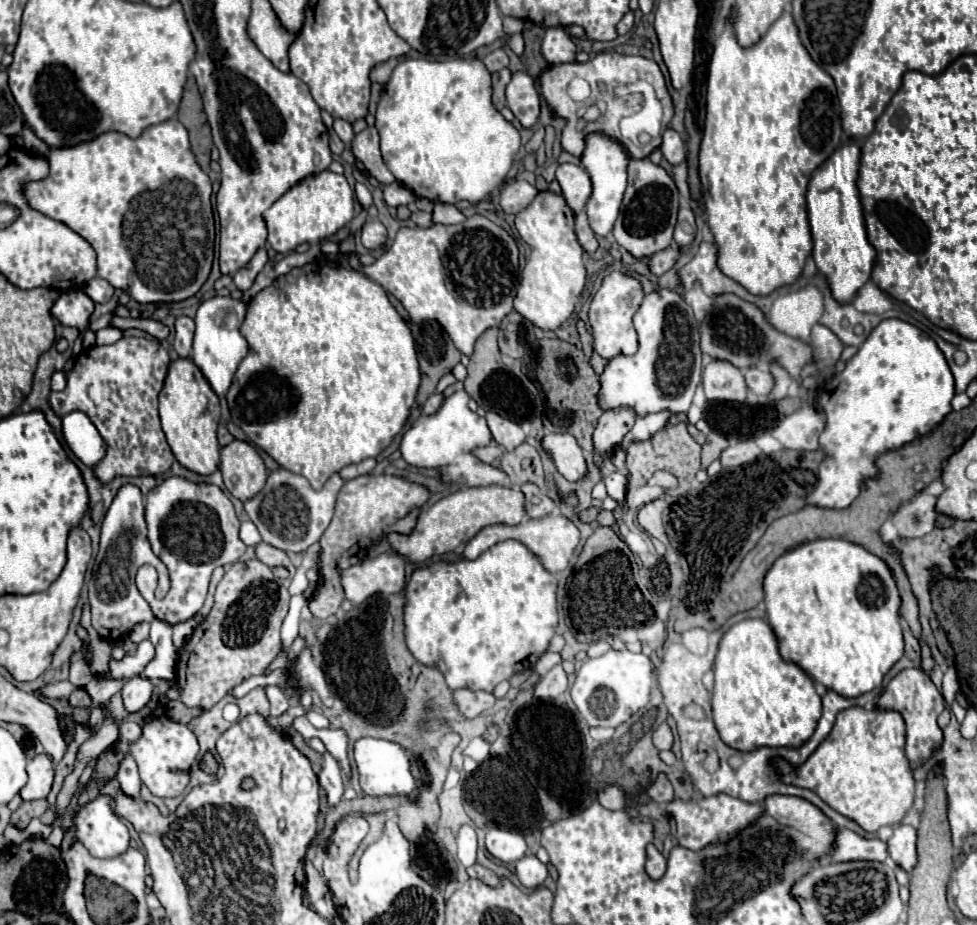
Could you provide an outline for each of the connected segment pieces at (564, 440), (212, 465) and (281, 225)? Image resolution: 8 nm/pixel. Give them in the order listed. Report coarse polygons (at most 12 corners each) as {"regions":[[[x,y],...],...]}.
{"regions":[[[568,433],[544,437],[544,449],[568,481],[586,477],[578,441]],[[188,357],[170,361],[158,413],[174,457],[220,461],[218,395]],[[324,169],[288,189],[262,219],[290,253],[354,217],[354,189]]]}

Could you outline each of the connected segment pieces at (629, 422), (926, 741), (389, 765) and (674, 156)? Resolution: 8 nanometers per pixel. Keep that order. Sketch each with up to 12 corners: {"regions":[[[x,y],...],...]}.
{"regions":[[[606,409],[594,431],[594,457],[610,453],[632,429],[636,411]],[[922,669],[900,671],[880,709],[906,721],[906,755],[922,765],[940,747],[944,701]],[[384,739],[356,741],[366,795],[408,795],[410,751]],[[674,129],[664,131],[660,151],[672,165],[687,157],[685,142]]]}

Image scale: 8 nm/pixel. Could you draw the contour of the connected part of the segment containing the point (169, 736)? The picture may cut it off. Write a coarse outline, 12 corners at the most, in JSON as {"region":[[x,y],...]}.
{"region":[[160,705],[128,745],[142,783],[184,793],[196,735]]}

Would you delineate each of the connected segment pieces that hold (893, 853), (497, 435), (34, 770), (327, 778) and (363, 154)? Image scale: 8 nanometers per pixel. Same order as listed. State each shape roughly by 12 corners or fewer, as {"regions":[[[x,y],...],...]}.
{"regions":[[[898,825],[888,841],[892,861],[916,867],[916,829]],[[486,413],[494,441],[512,451],[524,443],[518,423]],[[44,753],[28,763],[24,801],[44,799],[52,789],[54,767]],[[330,753],[318,781],[336,807],[344,793],[340,767]],[[376,127],[360,131],[352,145],[354,157],[364,163],[382,185],[394,175],[382,161]]]}

